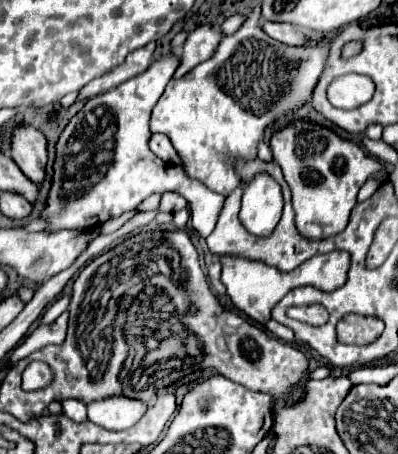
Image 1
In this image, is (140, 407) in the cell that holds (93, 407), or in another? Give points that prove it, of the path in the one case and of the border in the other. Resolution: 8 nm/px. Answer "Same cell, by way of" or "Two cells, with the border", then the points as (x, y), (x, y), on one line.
Same cell, by way of (116, 406)

